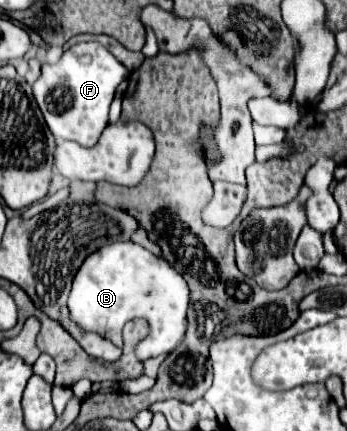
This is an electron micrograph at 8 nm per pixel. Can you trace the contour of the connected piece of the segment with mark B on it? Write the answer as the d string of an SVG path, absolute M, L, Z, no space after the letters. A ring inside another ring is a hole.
M117 242L93 252L77 270L69 294L71 320L85 332L95 332L119 348L123 348L123 326L133 318L145 318L151 332L137 348L137 352L143 352L143 360L169 354L183 342L187 332L187 308L189 288L183 276L173 272L163 258L135 242Z

